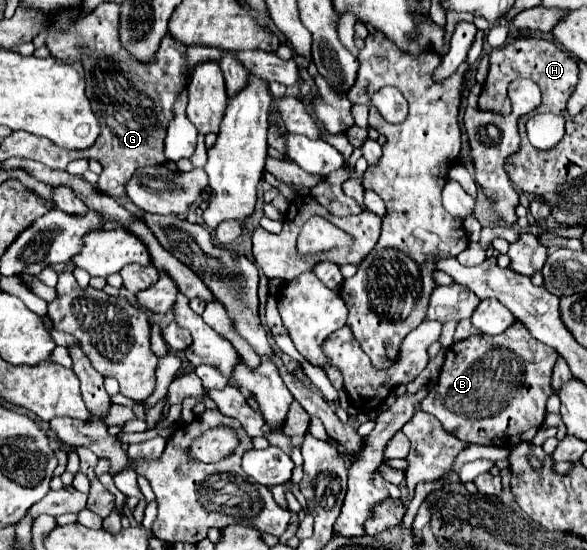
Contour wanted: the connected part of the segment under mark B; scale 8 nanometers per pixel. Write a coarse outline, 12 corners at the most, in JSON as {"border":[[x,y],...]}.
{"border":[[516,322],[454,342],[422,410],[464,444],[530,442],[556,350]]}

